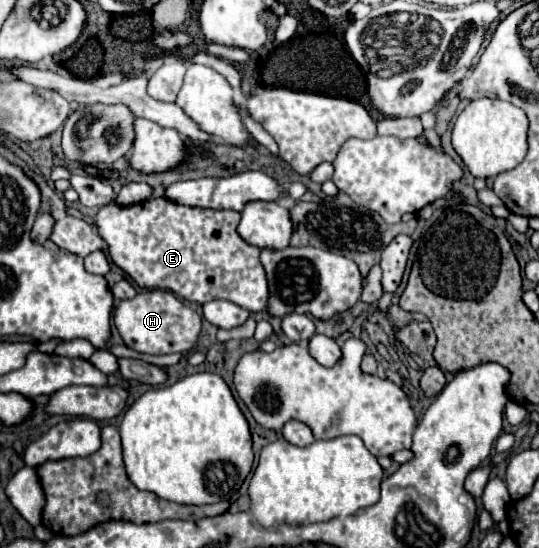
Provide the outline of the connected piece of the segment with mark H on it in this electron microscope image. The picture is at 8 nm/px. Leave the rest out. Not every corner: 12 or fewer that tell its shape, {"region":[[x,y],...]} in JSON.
{"region":[[140,290],[114,308],[124,344],[188,352],[200,316],[168,290]]}

